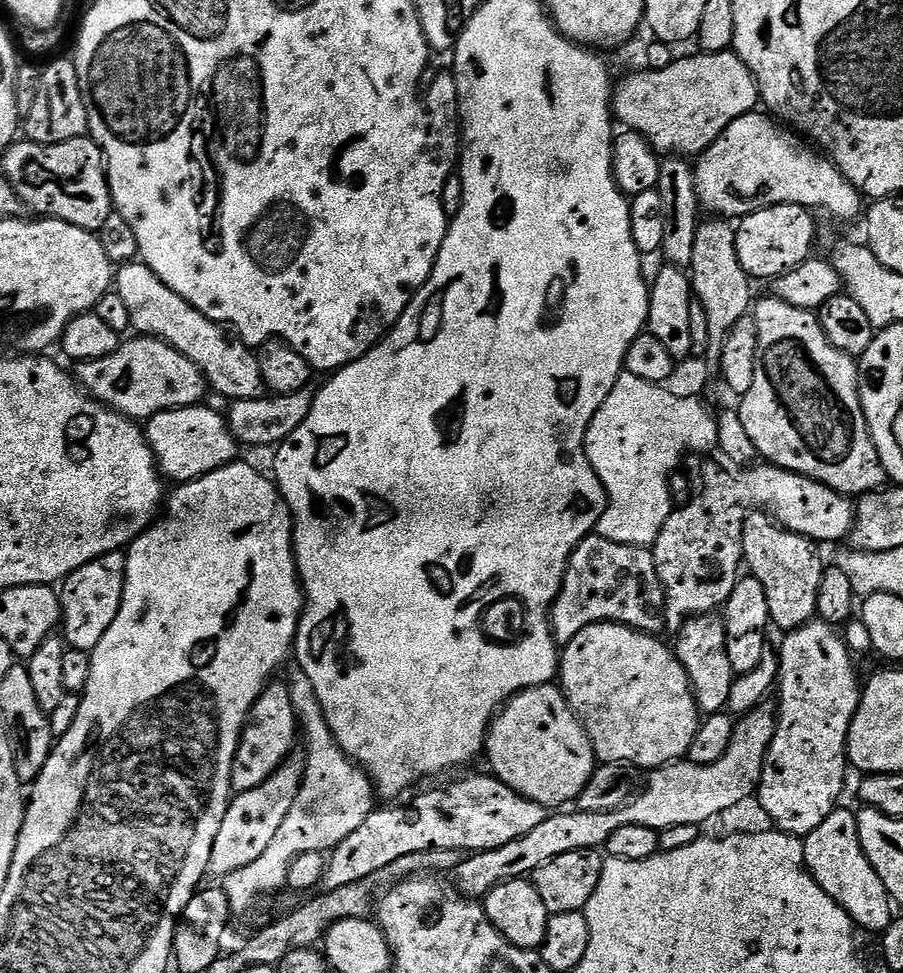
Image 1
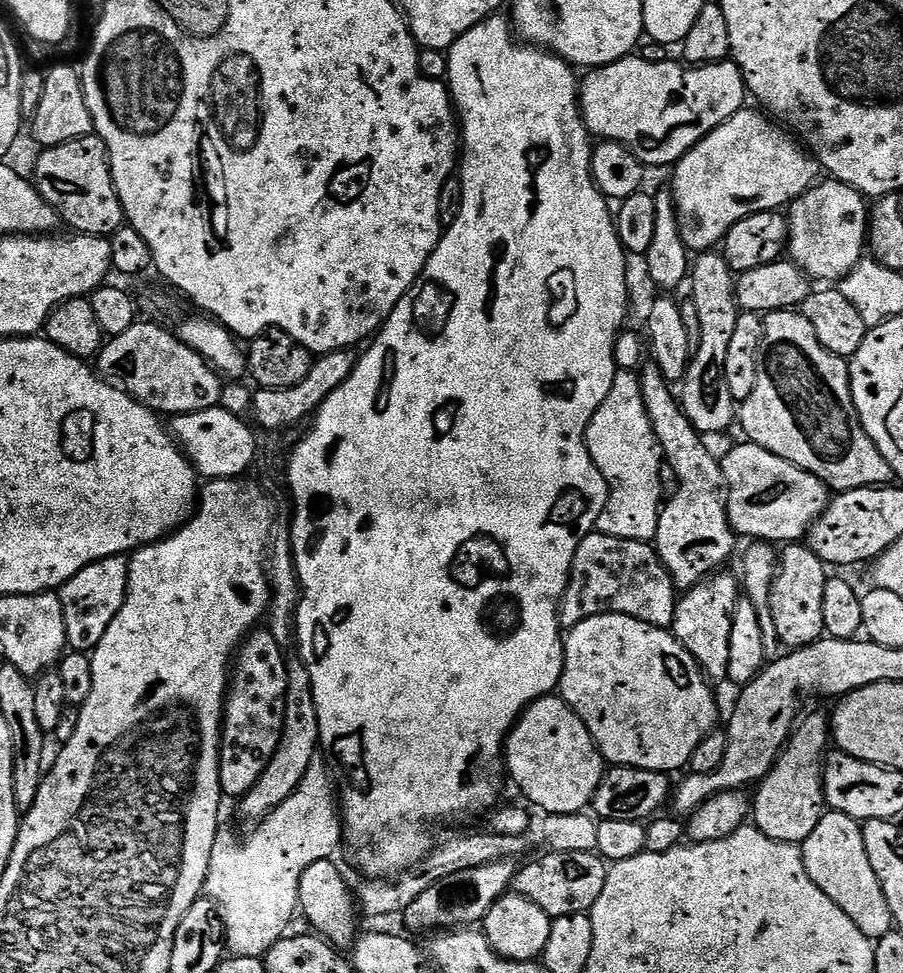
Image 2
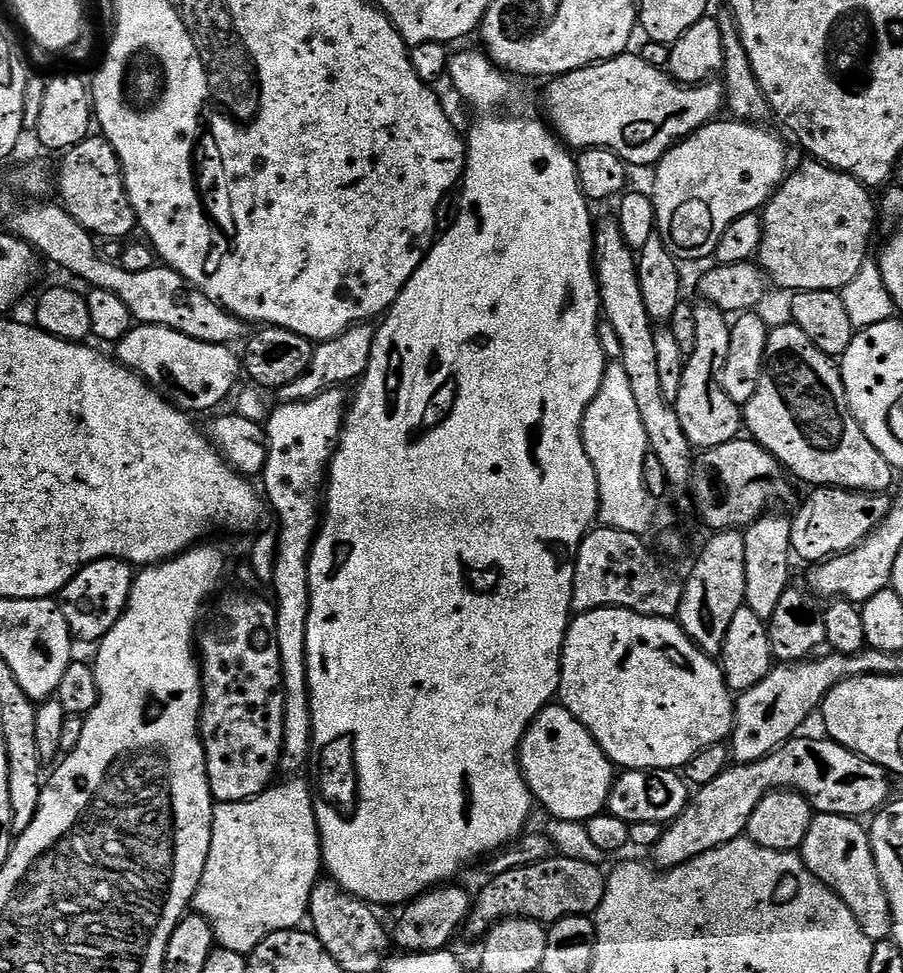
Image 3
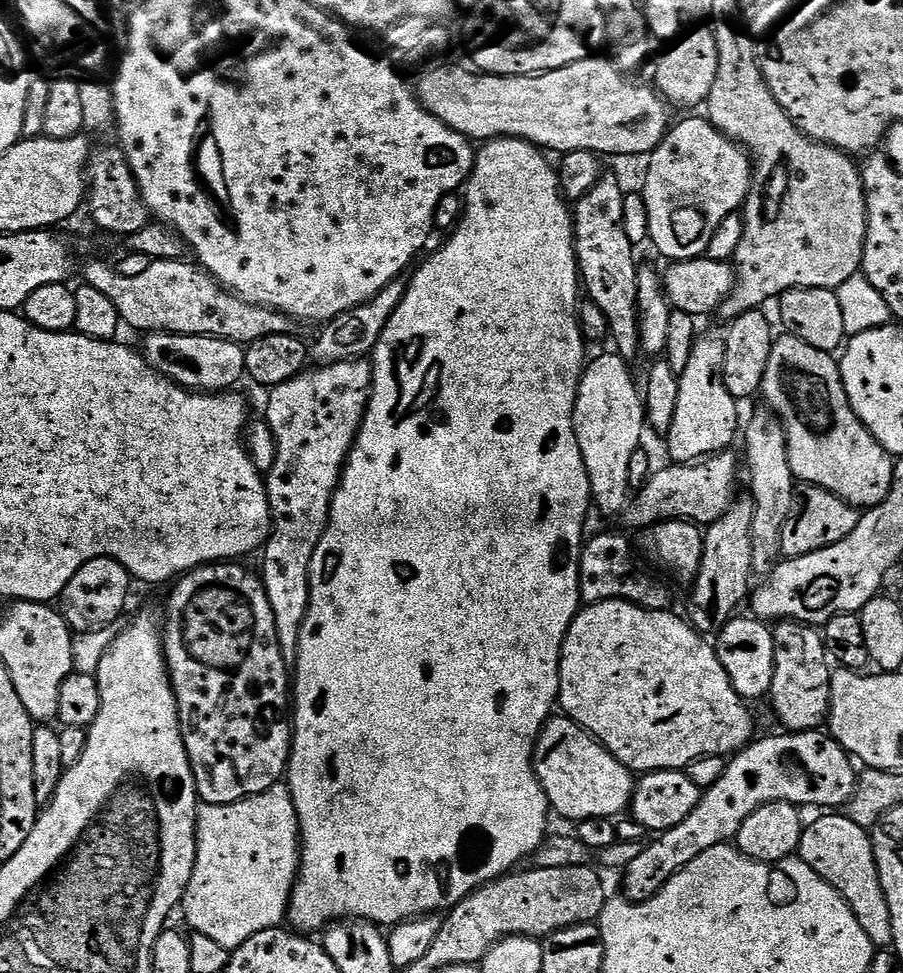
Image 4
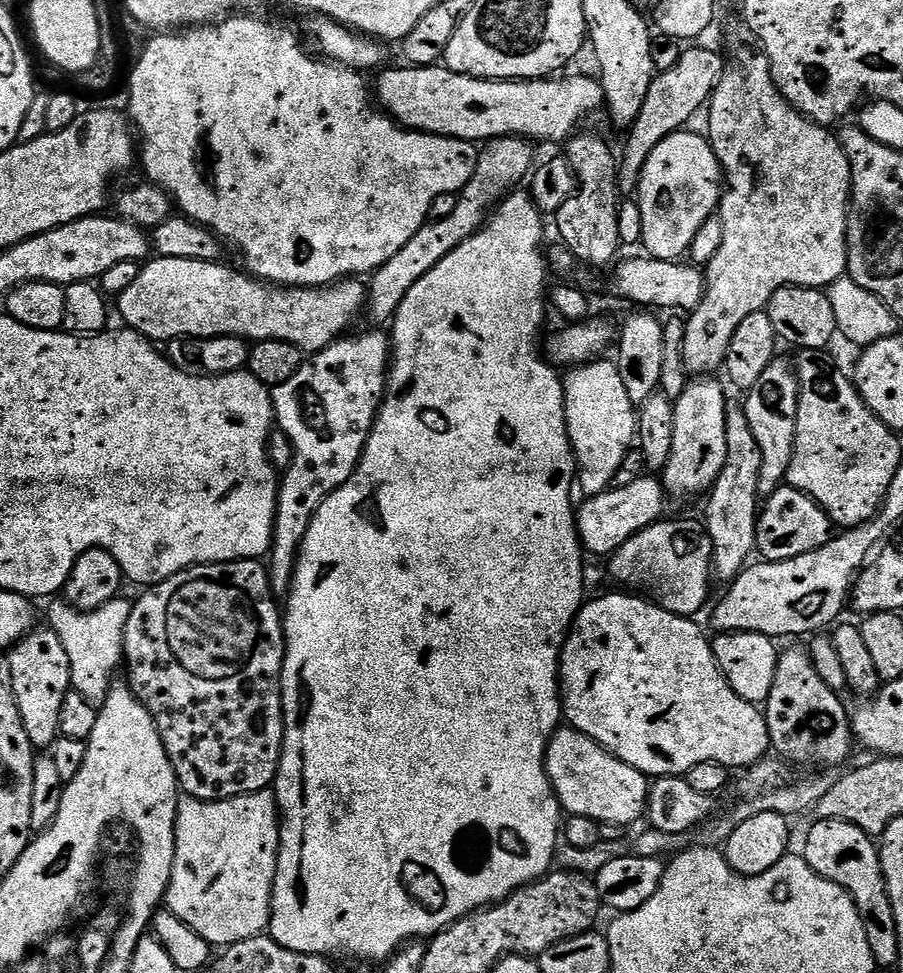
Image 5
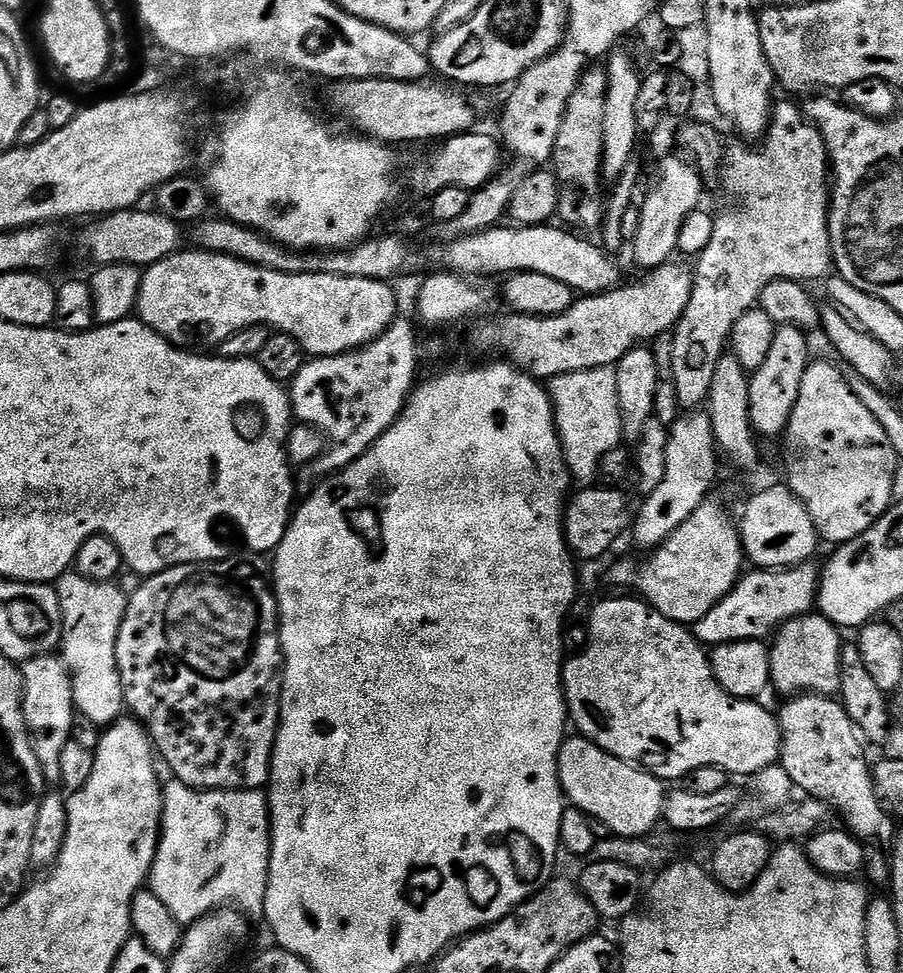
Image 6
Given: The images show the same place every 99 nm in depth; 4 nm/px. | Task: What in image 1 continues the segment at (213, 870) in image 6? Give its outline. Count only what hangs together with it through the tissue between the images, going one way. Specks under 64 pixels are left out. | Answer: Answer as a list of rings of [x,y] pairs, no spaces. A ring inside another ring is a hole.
[[[300,674],[296,681],[291,681],[290,691],[303,737],[305,734],[308,738],[308,756],[303,757],[304,781],[294,806],[290,806],[290,814],[286,814],[282,826],[278,826],[278,834],[274,834],[265,852],[250,862],[250,866],[242,866],[242,870],[234,870],[223,877],[224,893],[236,914],[250,911],[263,896],[278,891],[280,887],[283,889],[288,883],[290,866],[302,854],[331,853],[343,840],[350,838],[350,834],[354,834],[354,830],[358,830],[358,826],[362,826],[362,822],[366,822],[368,815],[378,807],[371,778],[338,746],[314,694],[314,686],[310,686],[308,679]]]

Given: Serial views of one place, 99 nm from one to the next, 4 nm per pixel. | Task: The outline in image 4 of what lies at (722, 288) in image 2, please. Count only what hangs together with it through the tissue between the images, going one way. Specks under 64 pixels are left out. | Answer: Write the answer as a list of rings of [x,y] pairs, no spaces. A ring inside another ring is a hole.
[[[701,335],[694,342],[690,362],[686,362],[686,370],[679,373],[679,378],[678,410],[674,410],[674,426],[670,426],[666,437],[671,459],[677,464],[695,464],[717,452],[729,451],[733,447],[732,439],[735,436],[737,439],[742,418],[736,409],[737,400],[726,390],[723,339],[719,335]]]

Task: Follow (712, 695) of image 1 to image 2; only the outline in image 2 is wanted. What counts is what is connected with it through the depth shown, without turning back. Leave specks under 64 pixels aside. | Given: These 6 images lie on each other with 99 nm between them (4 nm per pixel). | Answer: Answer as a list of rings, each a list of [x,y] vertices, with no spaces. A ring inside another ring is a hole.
[[[720,570],[687,589],[676,601],[676,617],[671,631],[682,646],[698,662],[701,672],[709,681],[728,680],[730,666],[730,630],[734,622],[734,610],[742,599],[742,588],[737,577],[728,570]]]

